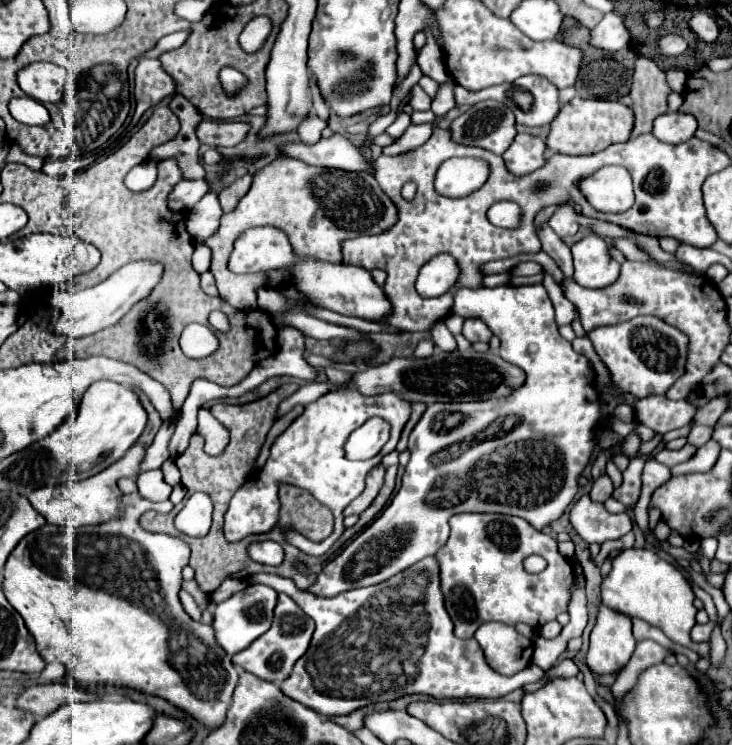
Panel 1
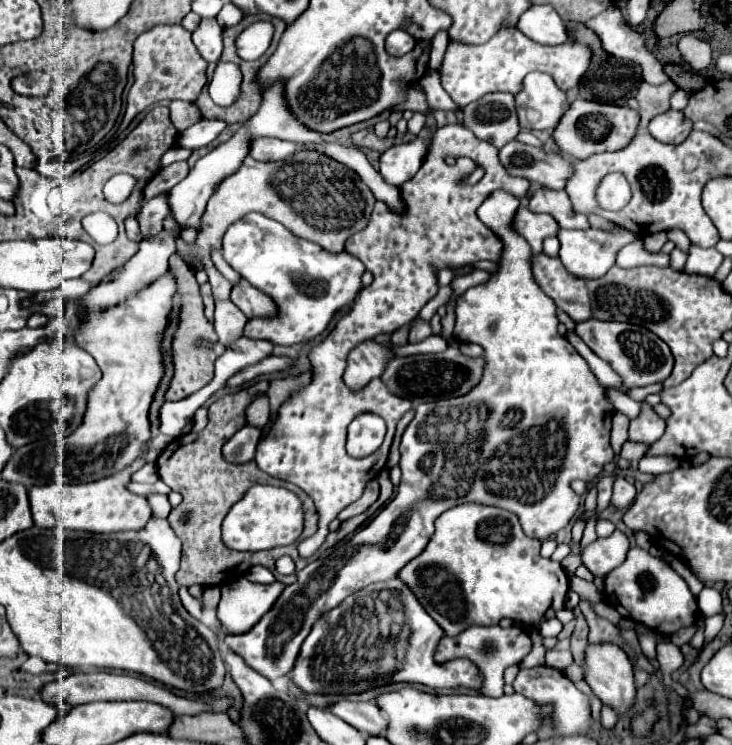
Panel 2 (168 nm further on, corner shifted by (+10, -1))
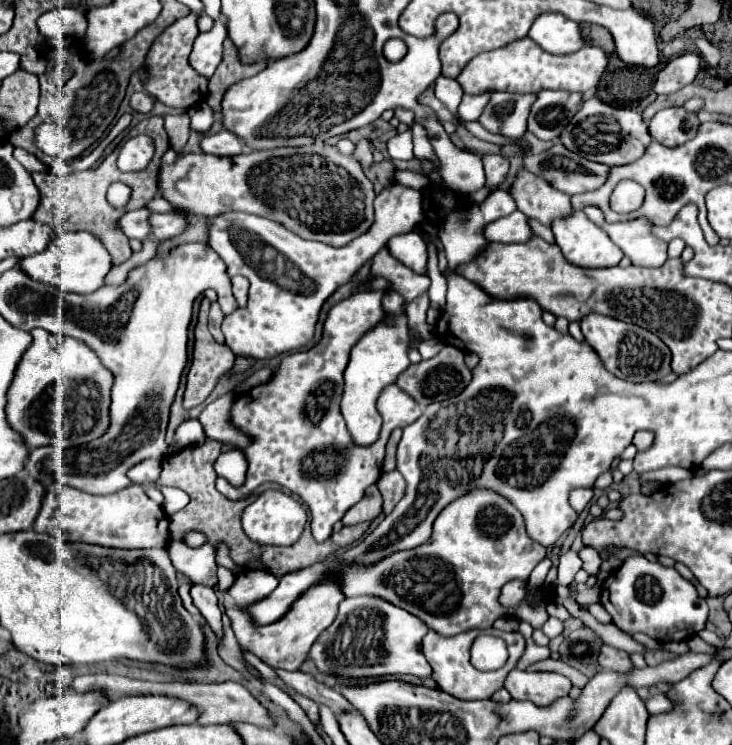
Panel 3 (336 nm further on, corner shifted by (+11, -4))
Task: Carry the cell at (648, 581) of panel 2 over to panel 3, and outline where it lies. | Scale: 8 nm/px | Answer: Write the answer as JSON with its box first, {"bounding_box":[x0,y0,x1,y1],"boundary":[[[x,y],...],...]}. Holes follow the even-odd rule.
{"bounding_box":[601,554,707,642],"boundary":[[[641,554],[629,556],[623,566],[609,574],[601,586],[601,604],[611,614],[613,624],[627,632],[643,632],[657,642],[681,642],[705,628],[707,602],[699,598],[695,586],[675,568],[649,562]]]}

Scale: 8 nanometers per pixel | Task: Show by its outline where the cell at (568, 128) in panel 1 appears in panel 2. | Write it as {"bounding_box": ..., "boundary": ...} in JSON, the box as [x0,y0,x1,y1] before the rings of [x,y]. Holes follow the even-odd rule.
{"bounding_box":[552,99,638,159],"boundary":[[[576,99],[570,105],[570,109],[562,115],[562,119],[558,121],[552,133],[552,139],[562,153],[572,155],[574,159],[586,159],[594,153],[622,149],[634,137],[636,127],[638,127],[638,113],[630,107]]]}

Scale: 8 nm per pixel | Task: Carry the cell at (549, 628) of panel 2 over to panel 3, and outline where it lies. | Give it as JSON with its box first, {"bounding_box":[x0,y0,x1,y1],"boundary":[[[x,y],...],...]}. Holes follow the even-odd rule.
{"bounding_box":[543,618,563,638],"boundary":[[[549,618],[549,620],[545,622],[545,626],[543,626],[543,632],[545,632],[549,638],[555,638],[555,636],[559,636],[559,634],[563,632],[563,622],[557,620],[557,618]]]}

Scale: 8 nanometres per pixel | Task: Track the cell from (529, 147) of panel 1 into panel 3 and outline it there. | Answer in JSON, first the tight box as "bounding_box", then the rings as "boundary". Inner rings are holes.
{"bounding_box":[523,140,611,196],"boundary":[[[555,140],[553,148],[547,150],[547,152],[541,152],[541,154],[527,154],[523,156],[523,166],[527,170],[531,170],[533,174],[545,178],[551,186],[555,186],[557,190],[573,196],[573,194],[581,194],[581,192],[591,192],[591,190],[597,190],[605,184],[605,180],[609,178],[609,172],[611,168],[605,166],[605,164],[599,164],[599,162],[591,162],[571,150],[567,150],[559,140]]]}

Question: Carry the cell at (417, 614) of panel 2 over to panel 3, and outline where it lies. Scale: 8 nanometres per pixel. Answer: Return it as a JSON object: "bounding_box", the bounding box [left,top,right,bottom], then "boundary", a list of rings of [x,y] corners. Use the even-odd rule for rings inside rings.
{"bounding_box":[309,598,431,678],"boundary":[[[351,598],[351,600],[343,600],[339,606],[339,614],[335,618],[335,622],[317,638],[317,642],[313,644],[313,650],[309,652],[309,658],[317,664],[319,670],[325,670],[329,674],[337,674],[337,676],[345,676],[345,678],[379,678],[379,676],[403,676],[403,674],[411,674],[417,678],[427,678],[431,676],[431,666],[427,664],[423,652],[421,652],[421,638],[427,634],[427,626],[413,614],[399,610],[397,606],[389,606],[389,602],[381,602],[377,598]],[[357,608],[365,608],[365,610],[375,610],[381,618],[383,618],[383,646],[385,646],[385,656],[371,664],[371,666],[349,666],[349,664],[337,664],[335,658],[329,658],[327,648],[333,644],[333,640],[337,638],[341,626],[345,624],[347,616],[357,610]]]}

